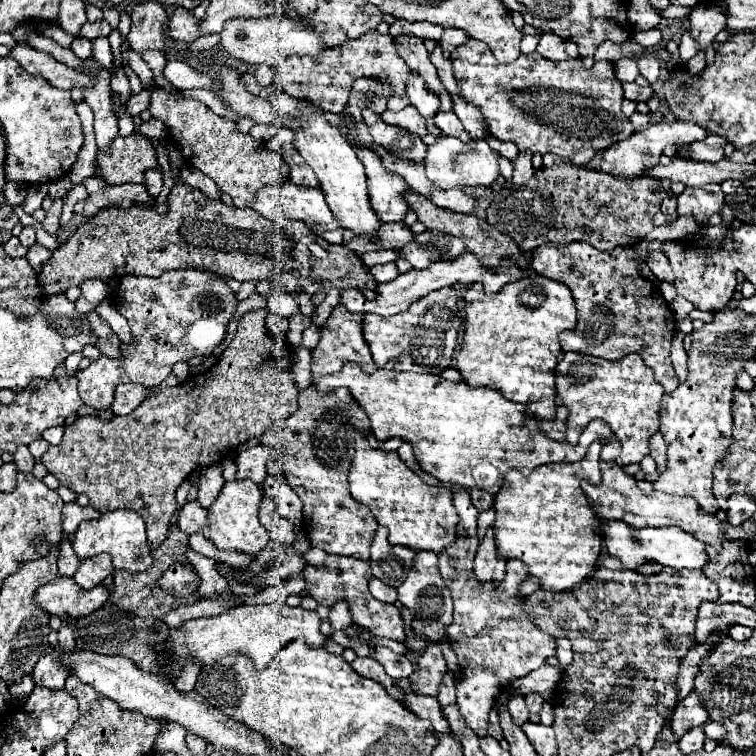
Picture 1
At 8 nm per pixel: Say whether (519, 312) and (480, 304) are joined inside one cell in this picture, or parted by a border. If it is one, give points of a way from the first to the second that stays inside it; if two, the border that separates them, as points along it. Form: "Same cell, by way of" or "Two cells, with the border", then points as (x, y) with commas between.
Same cell, by way of (497, 318)

